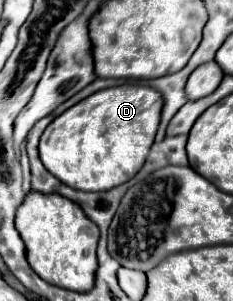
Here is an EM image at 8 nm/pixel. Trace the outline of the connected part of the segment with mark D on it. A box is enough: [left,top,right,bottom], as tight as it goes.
[39,83,161,189]

